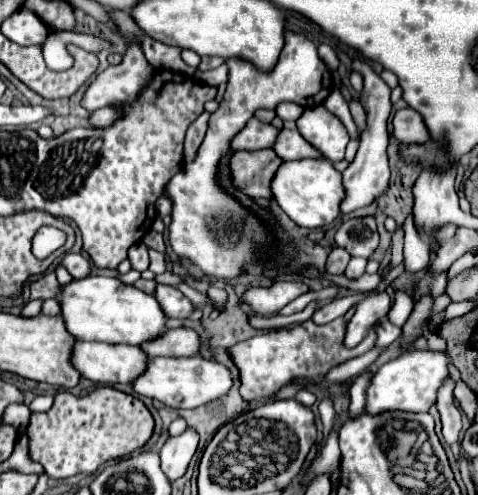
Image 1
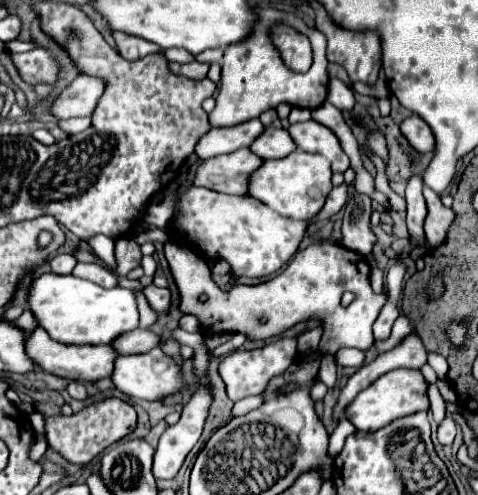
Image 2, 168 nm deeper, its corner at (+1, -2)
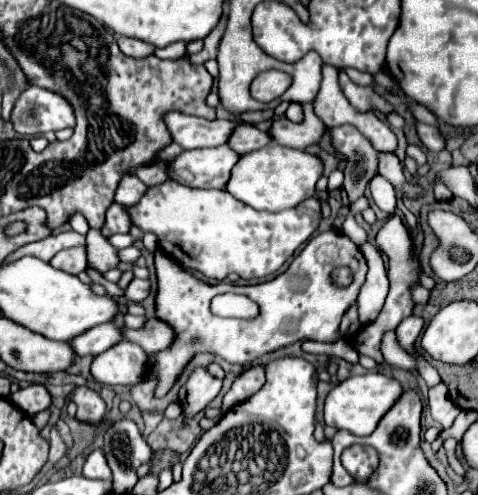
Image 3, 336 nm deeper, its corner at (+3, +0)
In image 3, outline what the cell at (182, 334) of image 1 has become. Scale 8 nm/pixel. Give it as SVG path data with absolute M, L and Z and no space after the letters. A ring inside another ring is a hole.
M111 322L111 324L101 324L99 328L91 328L91 332L85 332L83 336L77 336L75 340L71 340L71 346L77 356L87 356L87 354L97 356L123 340L125 340L123 330Z

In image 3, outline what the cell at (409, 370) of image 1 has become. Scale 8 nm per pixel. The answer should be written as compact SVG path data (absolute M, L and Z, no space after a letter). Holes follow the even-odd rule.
M367 372L363 376L351 376L333 388L325 400L325 422L339 430L349 430L357 436L369 436L379 420L393 408L393 404L403 394L403 386L389 374Z

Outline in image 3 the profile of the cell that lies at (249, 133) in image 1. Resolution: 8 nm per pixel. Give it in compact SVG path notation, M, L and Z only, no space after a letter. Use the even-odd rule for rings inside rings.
M167 112L163 122L169 128L173 142L181 144L185 150L223 146L239 126L239 120L203 120L181 112Z

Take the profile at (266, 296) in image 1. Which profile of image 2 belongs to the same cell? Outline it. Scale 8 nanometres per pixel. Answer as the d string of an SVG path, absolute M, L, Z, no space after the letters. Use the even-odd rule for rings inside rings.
M171 240L165 244L165 258L181 296L179 310L183 314L193 314L199 320L205 336L245 334L249 342L257 342L279 336L309 318L318 318L323 328L319 345L323 354L337 354L337 350L345 346L367 350L373 344L371 326L385 304L385 294L373 292L367 258L355 250L347 250L333 242L317 242L297 252L277 278L257 286L231 286L229 290L221 290L213 282L205 260L185 248L179 248ZM343 292L355 294L355 300L347 306L341 304ZM201 294L209 296L207 302L199 302ZM259 318L267 318L267 322L261 324Z

